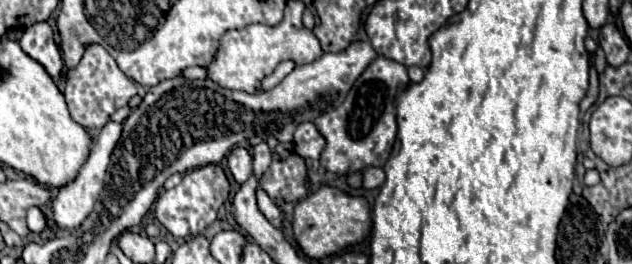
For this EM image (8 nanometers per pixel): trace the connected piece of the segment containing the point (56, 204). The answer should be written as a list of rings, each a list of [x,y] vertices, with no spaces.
[[[109,122],[105,128],[101,128],[99,136],[93,142],[91,154],[89,154],[87,162],[81,166],[77,178],[55,192],[53,206],[51,206],[51,220],[57,228],[75,228],[91,214],[91,210],[95,206],[95,200],[99,198],[99,192],[103,190],[103,176],[105,176],[105,170],[109,166],[109,158],[111,158],[113,148],[119,142],[119,138],[121,138],[121,124]]]

